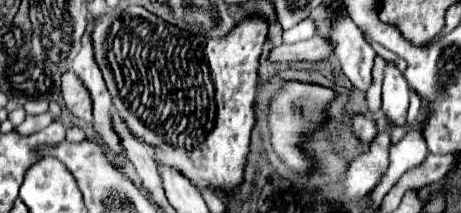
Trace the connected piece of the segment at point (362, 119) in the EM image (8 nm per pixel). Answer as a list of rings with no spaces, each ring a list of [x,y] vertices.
[[[355,114],[355,116],[351,118],[351,122],[353,122],[353,128],[355,128],[355,130],[361,134],[363,144],[367,144],[367,140],[375,138],[375,124],[373,124],[373,120],[371,120],[371,118]]]

